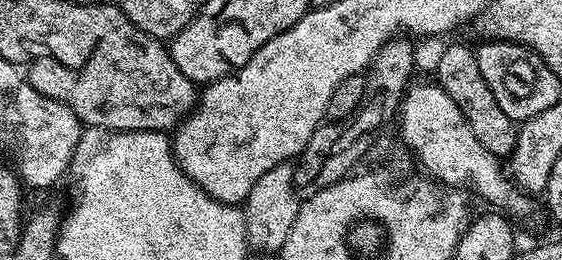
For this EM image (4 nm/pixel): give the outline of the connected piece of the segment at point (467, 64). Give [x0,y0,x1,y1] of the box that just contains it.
[435,44,517,157]

